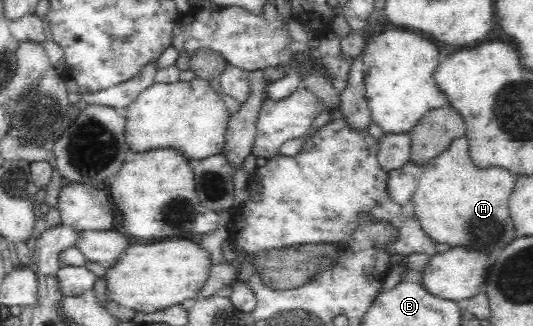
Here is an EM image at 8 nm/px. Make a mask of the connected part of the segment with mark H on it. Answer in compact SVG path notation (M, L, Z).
M466 138L455 139L447 151L422 169L420 183L412 197L414 217L433 243L485 253L488 257L491 248L504 248L515 241L516 227L509 207L515 178L497 167L487 171L477 169L469 155Z

